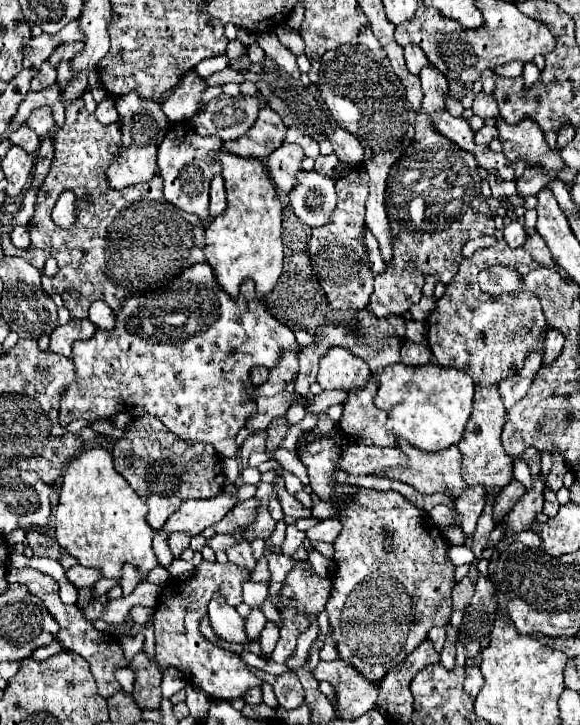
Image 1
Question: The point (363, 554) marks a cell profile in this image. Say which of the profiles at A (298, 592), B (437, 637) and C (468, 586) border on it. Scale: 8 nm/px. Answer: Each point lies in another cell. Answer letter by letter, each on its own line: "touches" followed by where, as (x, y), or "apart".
A: touches (327, 600)
B: touches (432, 627)
C: touches (451, 602)

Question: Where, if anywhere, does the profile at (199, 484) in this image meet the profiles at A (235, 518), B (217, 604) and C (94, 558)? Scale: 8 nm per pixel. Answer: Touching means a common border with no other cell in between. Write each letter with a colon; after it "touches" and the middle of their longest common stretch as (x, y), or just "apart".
A: apart
B: apart
C: touches (134, 491)

